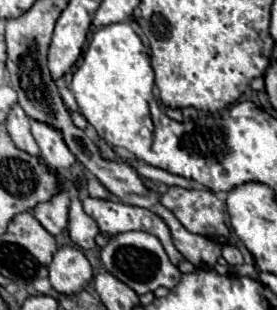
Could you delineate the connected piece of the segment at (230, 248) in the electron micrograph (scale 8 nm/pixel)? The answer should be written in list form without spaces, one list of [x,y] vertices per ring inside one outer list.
[[[224,245],[222,257],[228,261],[228,265],[242,265],[242,253],[234,245]]]

